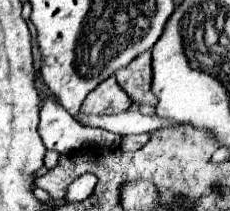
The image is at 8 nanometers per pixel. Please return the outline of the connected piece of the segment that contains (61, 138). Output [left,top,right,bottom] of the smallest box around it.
[39,92,121,154]

